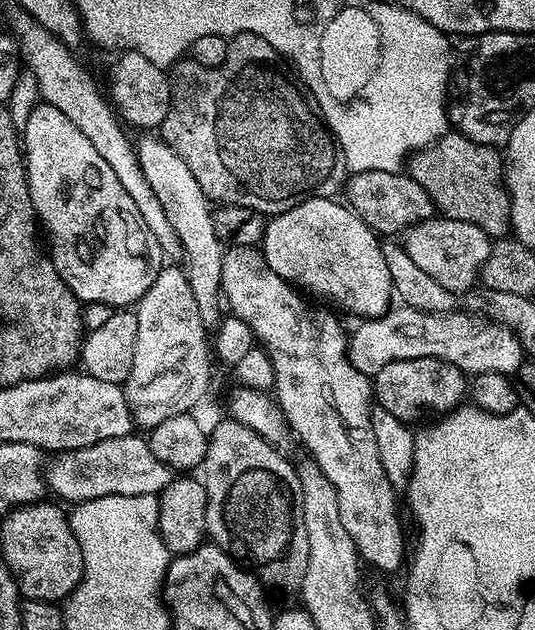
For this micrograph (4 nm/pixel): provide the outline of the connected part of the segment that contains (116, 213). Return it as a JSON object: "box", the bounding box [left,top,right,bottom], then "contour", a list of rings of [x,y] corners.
{"box":[22,102,166,310],"contour":[[[38,102],[30,110],[22,126],[22,147],[36,218],[46,233],[46,244],[54,266],[68,289],[85,305],[113,304],[111,307],[116,310],[135,305],[146,290],[154,286],[154,278],[158,278],[166,266],[166,257],[162,246],[158,246],[158,238],[154,238],[154,230],[150,230],[146,218],[138,214],[138,206],[134,206],[134,198],[126,194],[126,186],[122,186],[118,174],[114,174],[106,158],[94,150],[90,138],[86,138],[86,134],[82,134],[66,114],[62,114],[62,110],[47,102]]]}

